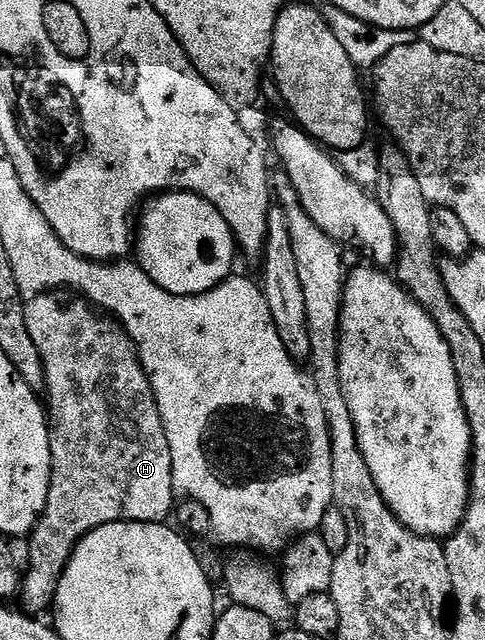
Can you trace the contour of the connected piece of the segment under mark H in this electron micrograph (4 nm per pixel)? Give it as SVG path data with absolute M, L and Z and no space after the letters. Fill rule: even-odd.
M64 289L30 296L25 301L25 318L27 331L31 331L35 347L39 347L45 368L43 393L47 398L47 420L51 426L49 442L53 470L45 513L28 536L31 563L24 570L19 598L24 612L41 615L44 609L54 608L59 579L63 579L63 571L78 541L100 525L116 521L168 522L175 509L175 494L167 431L159 415L155 391L128 333L108 316L94 312L84 297Z

